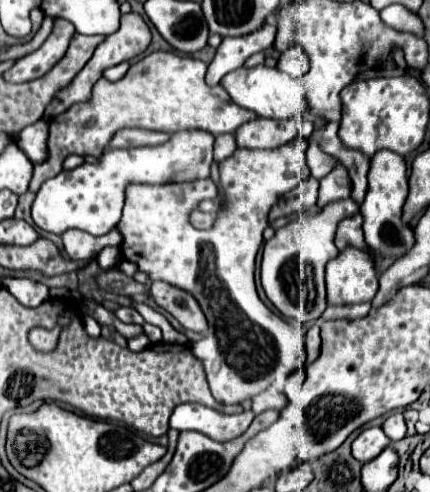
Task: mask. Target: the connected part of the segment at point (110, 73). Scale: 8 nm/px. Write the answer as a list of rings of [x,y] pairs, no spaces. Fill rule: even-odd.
[[[118,63],[118,65],[114,65],[114,67],[110,67],[110,69],[106,69],[104,71],[104,77],[108,79],[108,81],[118,81],[118,79],[122,79],[124,75],[126,75],[126,71],[128,71],[128,67],[130,67],[130,63]]]

